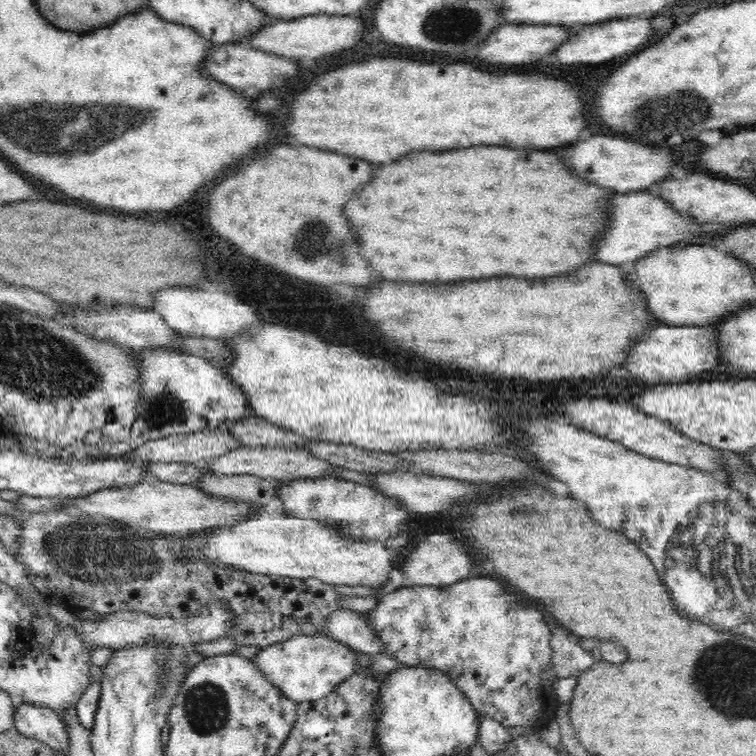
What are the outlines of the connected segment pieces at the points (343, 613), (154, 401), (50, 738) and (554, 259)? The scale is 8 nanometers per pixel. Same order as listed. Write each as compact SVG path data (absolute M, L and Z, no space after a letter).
M338 609L326 616L326 622L316 634L338 641L352 650L364 654L380 654L382 643L376 639L376 633L366 623L366 612L360 613L350 609Z
M172 349L130 350L138 371L140 400L126 439L126 453L148 440L175 434L222 428L234 420L248 417L244 393L232 385L228 375L214 361Z
M24 702L15 708L13 729L20 735L41 740L56 751L68 752L66 728L54 710Z
M460 148L452 152L410 152L400 156L390 164L382 164L380 170L374 174L374 180L368 182L356 198L348 202L348 220L352 232L360 244L360 254L374 264L374 268L386 280L400 280L400 282L456 282L456 280L474 280L474 278L490 278L490 276L518 276L518 278L534 278L534 276L554 276L562 272L572 272L578 266L592 260L592 240L598 230L604 226L606 214L598 208L604 200L608 200L614 192L602 190L598 186L582 182L570 170L560 164L560 158L554 154L546 154L542 150L512 150L512 148Z

